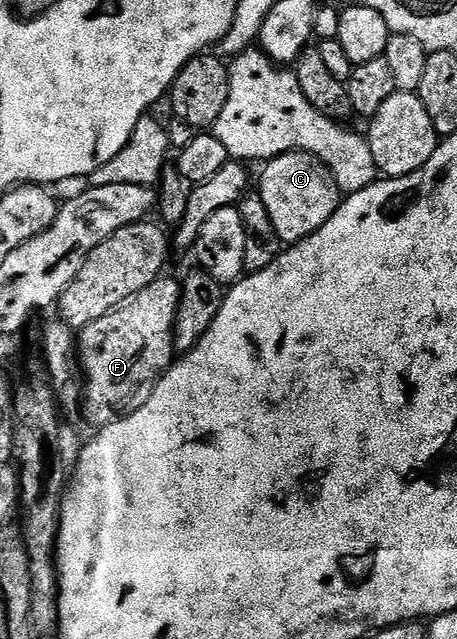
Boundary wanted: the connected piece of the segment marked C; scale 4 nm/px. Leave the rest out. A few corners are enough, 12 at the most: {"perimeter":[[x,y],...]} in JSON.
{"perimeter":[[316,155],[263,167],[258,194],[281,242],[320,229],[341,189]]}

